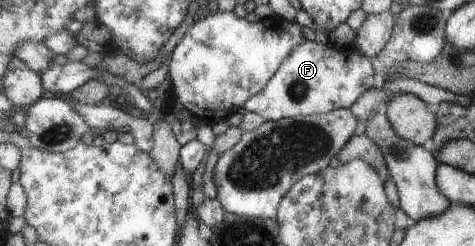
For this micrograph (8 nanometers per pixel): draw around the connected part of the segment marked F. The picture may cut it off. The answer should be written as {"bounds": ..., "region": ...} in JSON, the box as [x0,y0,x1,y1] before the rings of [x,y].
{"bounds":[240,38,375,121],"region":[[[303,38],[281,61],[265,83],[265,88],[247,98],[240,109],[258,114],[264,121],[328,113],[350,107],[367,89],[375,85],[370,60],[357,49],[336,47],[329,43],[321,45]]]}

